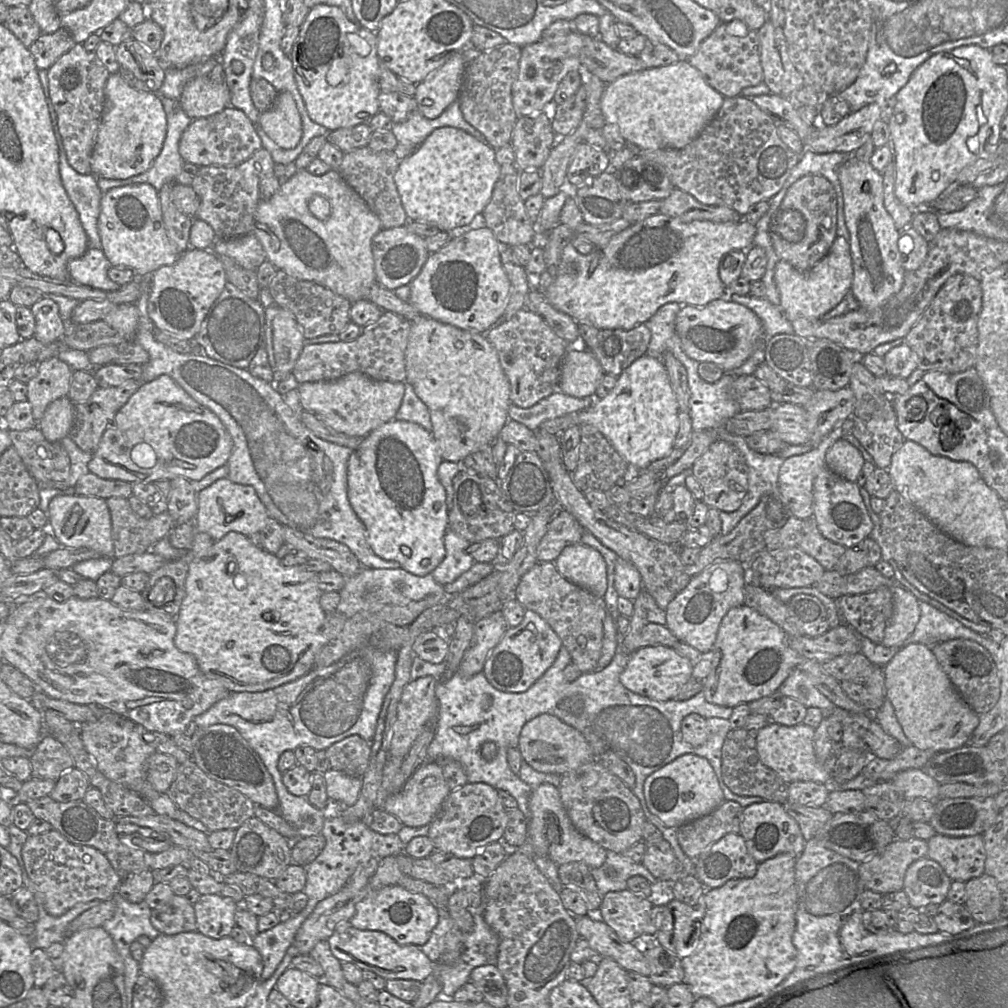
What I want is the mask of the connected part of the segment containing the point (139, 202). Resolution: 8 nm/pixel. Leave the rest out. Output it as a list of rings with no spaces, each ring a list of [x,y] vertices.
[[[148,183],[115,187],[105,192],[101,198],[98,231],[102,251],[111,265],[130,268],[138,277],[150,277],[158,268],[174,263],[181,255],[167,236],[158,192]]]

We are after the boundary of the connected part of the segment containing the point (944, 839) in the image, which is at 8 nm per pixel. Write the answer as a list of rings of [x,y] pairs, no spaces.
[[[935,833],[926,842],[926,857],[937,862],[951,880],[964,883],[983,874],[985,848],[981,834],[947,836]]]

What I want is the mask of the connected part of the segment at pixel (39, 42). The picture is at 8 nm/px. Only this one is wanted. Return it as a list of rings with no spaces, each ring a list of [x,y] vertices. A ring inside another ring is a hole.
[[[61,27],[52,34],[42,33],[28,49],[34,57],[37,68],[47,71],[75,44],[71,34]]]

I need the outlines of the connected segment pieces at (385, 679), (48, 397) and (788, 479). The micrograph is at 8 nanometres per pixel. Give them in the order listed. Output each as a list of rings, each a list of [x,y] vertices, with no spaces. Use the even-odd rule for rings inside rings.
[[[364,646],[352,651],[327,667],[313,667],[306,675],[261,692],[230,692],[228,696],[213,704],[207,711],[196,716],[185,730],[190,736],[196,728],[214,724],[227,724],[236,728],[250,747],[259,755],[270,773],[277,792],[279,804],[276,811],[296,830],[298,837],[310,837],[321,834],[328,811],[338,811],[338,802],[329,801],[326,809],[313,806],[305,796],[290,793],[282,782],[282,773],[277,764],[281,754],[294,751],[300,746],[310,746],[314,750],[326,750],[334,743],[351,735],[358,735],[368,742],[374,738],[378,717],[383,701],[394,679],[397,651],[380,650]]]
[[[57,356],[44,360],[38,364],[38,372],[27,383],[27,401],[31,404],[32,415],[39,421],[46,408],[56,399],[68,396],[73,369]]]
[[[853,418],[844,420],[836,426],[822,442],[812,450],[784,459],[779,470],[778,489],[791,512],[799,519],[805,520],[813,515],[813,482],[819,472],[826,466],[825,456],[829,447],[837,440],[850,434],[854,425]]]

